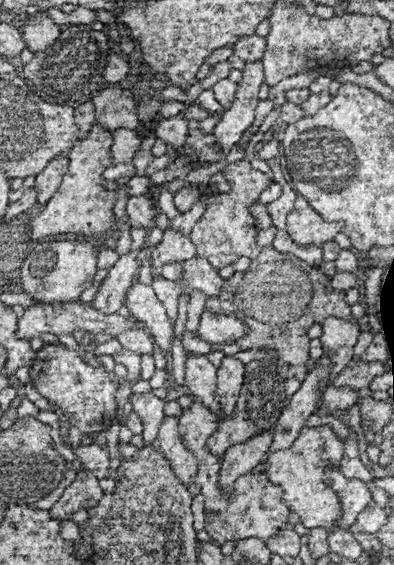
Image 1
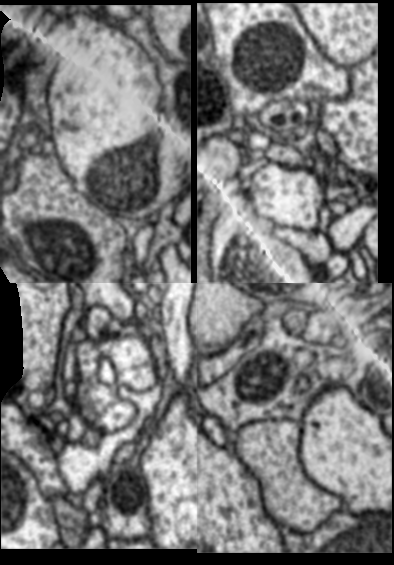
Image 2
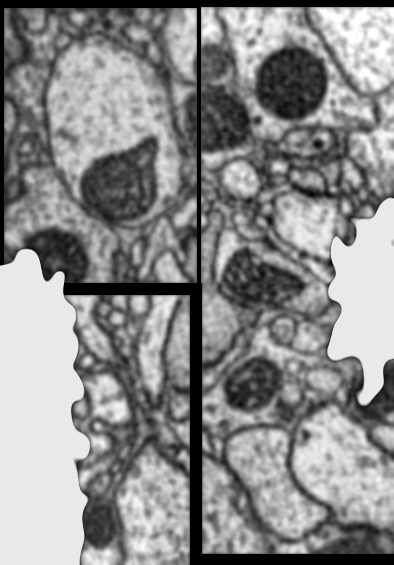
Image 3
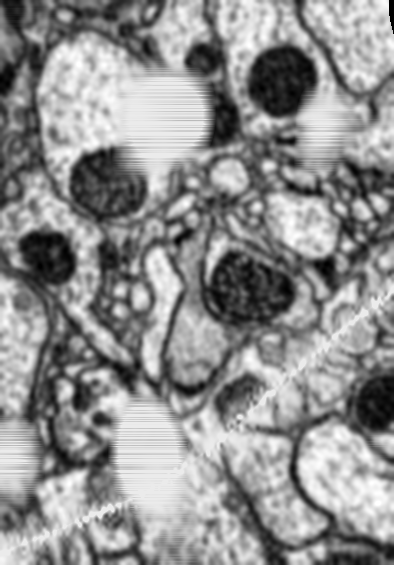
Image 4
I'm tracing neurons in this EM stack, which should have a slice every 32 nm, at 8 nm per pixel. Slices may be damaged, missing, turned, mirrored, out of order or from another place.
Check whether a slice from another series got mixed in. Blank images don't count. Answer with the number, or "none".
1

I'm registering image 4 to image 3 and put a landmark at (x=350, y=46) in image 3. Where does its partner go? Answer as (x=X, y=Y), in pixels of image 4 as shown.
(x=341, y=44)

